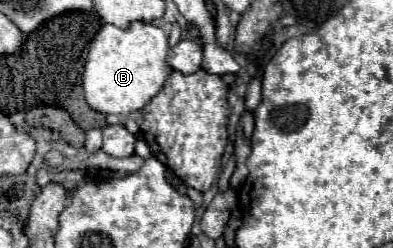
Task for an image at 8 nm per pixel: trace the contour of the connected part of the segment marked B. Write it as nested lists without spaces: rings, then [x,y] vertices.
[[[136,21],[128,29],[116,25],[102,25],[96,33],[82,73],[82,87],[86,103],[100,113],[128,115],[140,111],[162,89],[170,67],[166,63],[168,37],[154,23]]]

